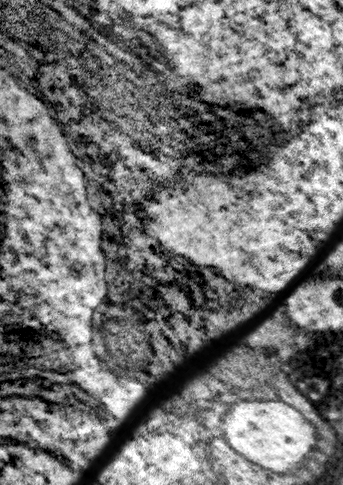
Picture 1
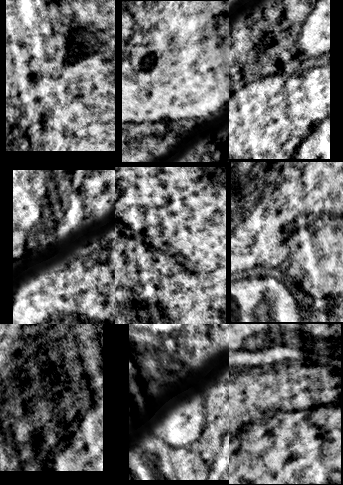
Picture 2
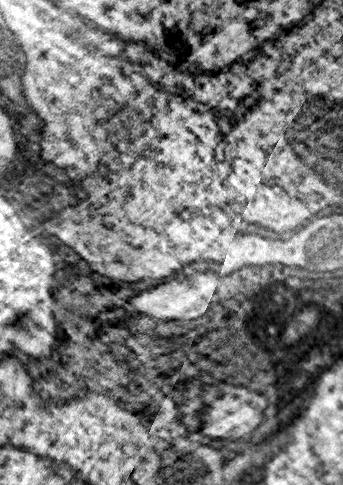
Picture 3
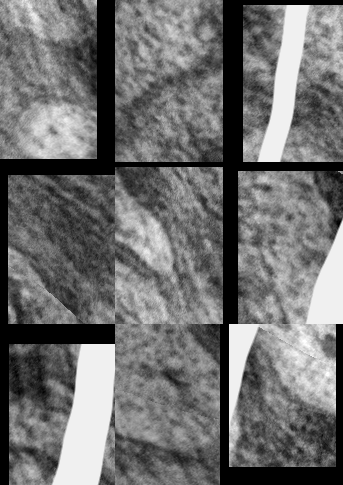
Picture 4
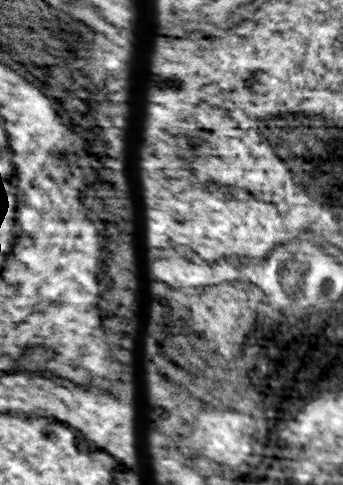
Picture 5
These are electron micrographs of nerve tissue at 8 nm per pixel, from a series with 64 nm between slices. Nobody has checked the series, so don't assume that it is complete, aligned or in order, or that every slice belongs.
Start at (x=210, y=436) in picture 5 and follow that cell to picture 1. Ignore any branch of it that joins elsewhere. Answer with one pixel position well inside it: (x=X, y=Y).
(x=272, y=435)

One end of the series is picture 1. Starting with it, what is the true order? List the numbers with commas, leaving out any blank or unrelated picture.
1, 4, 2, 5, 3

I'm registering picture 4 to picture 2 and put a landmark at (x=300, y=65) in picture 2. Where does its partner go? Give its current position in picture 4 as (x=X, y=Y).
(x=161, y=271)

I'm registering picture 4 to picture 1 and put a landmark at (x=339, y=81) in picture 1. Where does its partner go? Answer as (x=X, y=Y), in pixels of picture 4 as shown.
(x=186, y=67)

